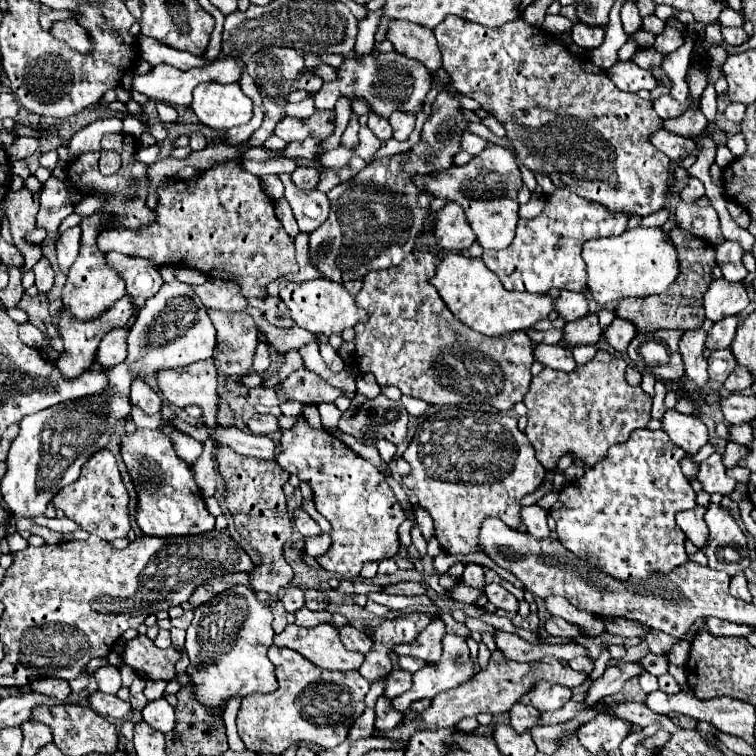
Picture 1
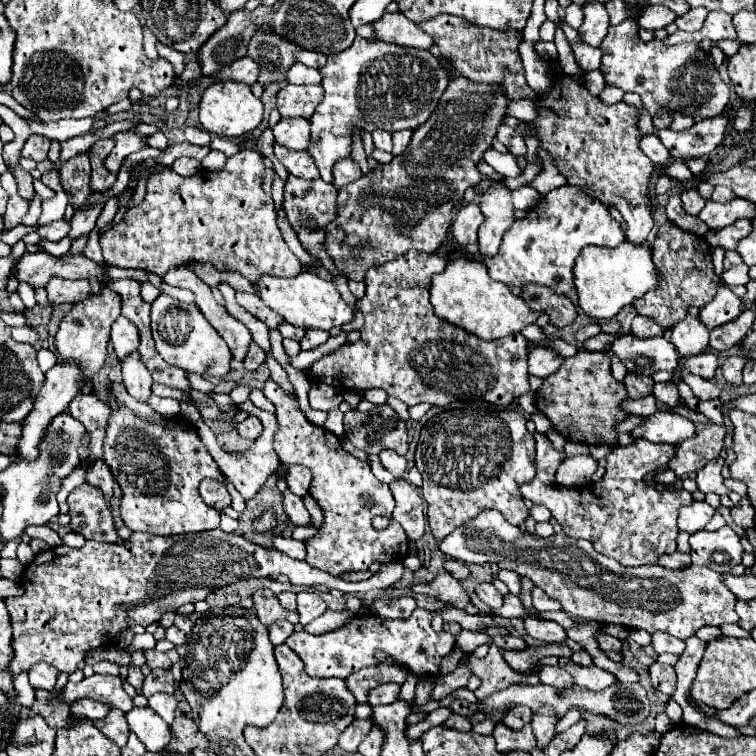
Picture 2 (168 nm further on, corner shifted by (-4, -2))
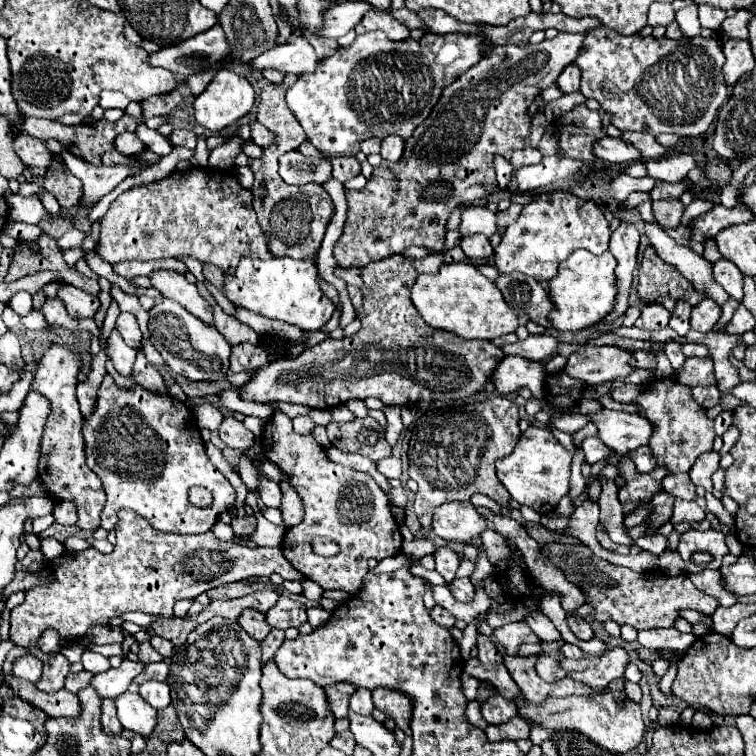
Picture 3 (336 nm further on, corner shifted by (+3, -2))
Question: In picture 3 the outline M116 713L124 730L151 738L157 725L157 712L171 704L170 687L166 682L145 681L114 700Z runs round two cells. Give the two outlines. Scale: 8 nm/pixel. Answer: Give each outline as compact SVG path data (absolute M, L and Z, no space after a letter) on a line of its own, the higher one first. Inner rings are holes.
M145 681L136 689L142 700L147 701L156 710L163 710L171 704L170 687L166 682Z
M131 688L114 700L116 713L124 730L151 738L157 725L157 712L147 701L142 700L137 689Z

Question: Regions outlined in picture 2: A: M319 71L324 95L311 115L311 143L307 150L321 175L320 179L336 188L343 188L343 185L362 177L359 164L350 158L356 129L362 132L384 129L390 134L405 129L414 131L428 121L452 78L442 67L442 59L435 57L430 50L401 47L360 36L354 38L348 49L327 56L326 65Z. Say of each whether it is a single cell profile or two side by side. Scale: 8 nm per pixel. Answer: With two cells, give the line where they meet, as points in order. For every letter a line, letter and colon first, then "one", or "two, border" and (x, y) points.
A: two, border (349, 157), (342, 157), (333, 166), (333, 183)

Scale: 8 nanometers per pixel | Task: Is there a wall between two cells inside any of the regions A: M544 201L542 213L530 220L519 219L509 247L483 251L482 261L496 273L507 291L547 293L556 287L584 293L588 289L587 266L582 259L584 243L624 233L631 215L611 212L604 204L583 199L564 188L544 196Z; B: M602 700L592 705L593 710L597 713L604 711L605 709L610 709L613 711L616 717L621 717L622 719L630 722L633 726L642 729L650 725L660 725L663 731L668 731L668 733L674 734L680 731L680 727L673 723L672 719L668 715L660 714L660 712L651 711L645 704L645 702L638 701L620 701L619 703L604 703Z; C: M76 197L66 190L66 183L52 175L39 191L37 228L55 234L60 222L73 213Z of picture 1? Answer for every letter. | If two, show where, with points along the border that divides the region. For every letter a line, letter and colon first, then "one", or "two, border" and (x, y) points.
A: one
B: one
C: one

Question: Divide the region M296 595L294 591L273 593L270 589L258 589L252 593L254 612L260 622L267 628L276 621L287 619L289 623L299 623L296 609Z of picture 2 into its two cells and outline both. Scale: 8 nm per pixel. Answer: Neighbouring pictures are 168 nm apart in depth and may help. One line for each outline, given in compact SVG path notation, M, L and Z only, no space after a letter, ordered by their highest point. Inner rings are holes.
M258 589L252 593L251 598L256 617L267 628L282 619L287 619L289 623L293 624L299 623L298 613L295 610L286 610L284 607L281 607L275 593L270 589Z
M284 591L282 593L276 593L276 599L278 599L281 607L286 610L294 611L296 609L296 595L294 591Z

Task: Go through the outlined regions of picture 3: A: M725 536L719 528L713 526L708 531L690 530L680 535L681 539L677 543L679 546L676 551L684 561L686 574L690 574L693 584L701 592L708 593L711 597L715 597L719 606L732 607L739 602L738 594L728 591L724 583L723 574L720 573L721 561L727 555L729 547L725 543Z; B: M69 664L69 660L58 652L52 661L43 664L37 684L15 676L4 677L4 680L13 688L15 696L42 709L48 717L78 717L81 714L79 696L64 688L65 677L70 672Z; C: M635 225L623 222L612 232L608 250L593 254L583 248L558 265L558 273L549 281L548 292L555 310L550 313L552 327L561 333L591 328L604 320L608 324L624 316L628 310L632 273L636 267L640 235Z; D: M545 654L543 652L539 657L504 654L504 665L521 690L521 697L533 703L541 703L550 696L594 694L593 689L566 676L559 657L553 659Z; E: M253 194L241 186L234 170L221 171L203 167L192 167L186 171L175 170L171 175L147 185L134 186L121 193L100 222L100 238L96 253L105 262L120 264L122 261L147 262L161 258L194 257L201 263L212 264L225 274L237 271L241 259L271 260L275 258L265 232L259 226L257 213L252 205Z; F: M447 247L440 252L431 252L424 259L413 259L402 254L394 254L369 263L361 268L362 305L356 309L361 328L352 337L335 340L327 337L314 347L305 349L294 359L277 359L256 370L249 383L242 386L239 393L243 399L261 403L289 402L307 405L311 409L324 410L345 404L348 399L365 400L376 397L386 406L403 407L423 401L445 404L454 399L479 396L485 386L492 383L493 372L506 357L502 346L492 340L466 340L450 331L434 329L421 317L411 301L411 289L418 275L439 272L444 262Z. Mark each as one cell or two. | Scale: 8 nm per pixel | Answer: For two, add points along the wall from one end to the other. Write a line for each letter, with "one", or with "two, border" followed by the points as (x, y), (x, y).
A: two, border (719, 569), (704, 568), (699, 572), (692, 572), (690, 574)
B: two, border (36, 684), (39, 689), (49, 693), (63, 688)
C: two, border (608, 249), (616, 261), (615, 275), (618, 292), (616, 294), (615, 306), (604, 320)
D: two, border (538, 657), (535, 663), (535, 670), (544, 680), (555, 682), (566, 677)
E: one
F: one

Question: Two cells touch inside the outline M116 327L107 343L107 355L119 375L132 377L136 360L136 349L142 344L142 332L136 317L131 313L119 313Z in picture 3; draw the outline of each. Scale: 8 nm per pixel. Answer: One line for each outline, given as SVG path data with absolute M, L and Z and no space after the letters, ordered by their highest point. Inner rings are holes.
M121 312L118 317L114 329L120 333L122 339L129 347L132 347L134 350L138 349L142 344L142 332L139 324L137 324L137 319L135 319L136 317L129 312Z
M113 329L107 343L107 355L113 361L113 365L119 375L127 378L132 377L133 366L136 360L136 350L129 347L122 339L120 333Z

